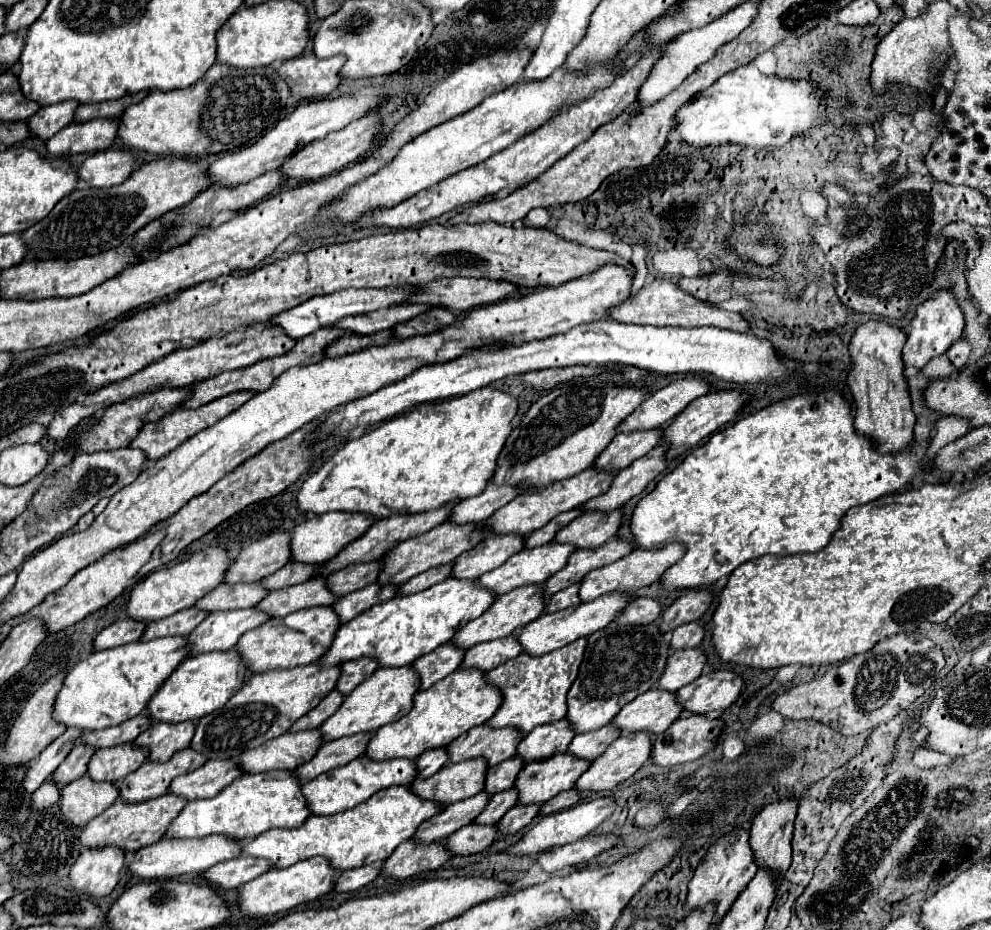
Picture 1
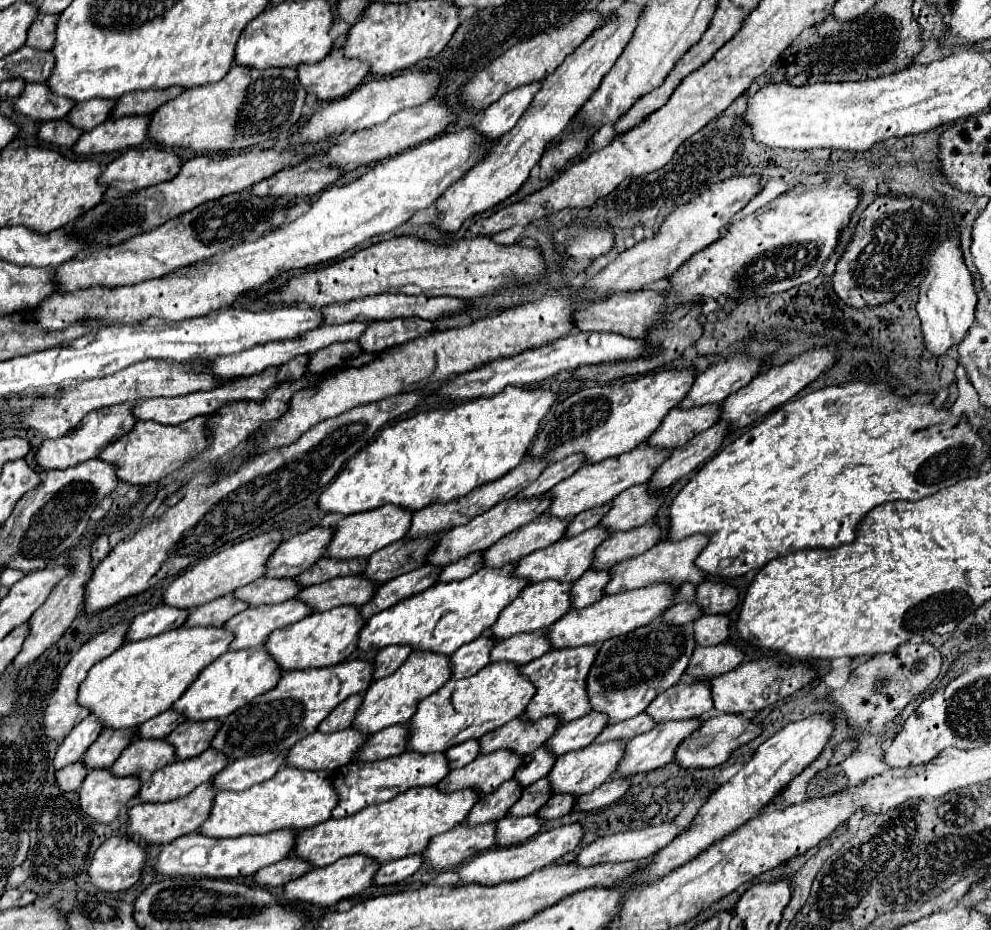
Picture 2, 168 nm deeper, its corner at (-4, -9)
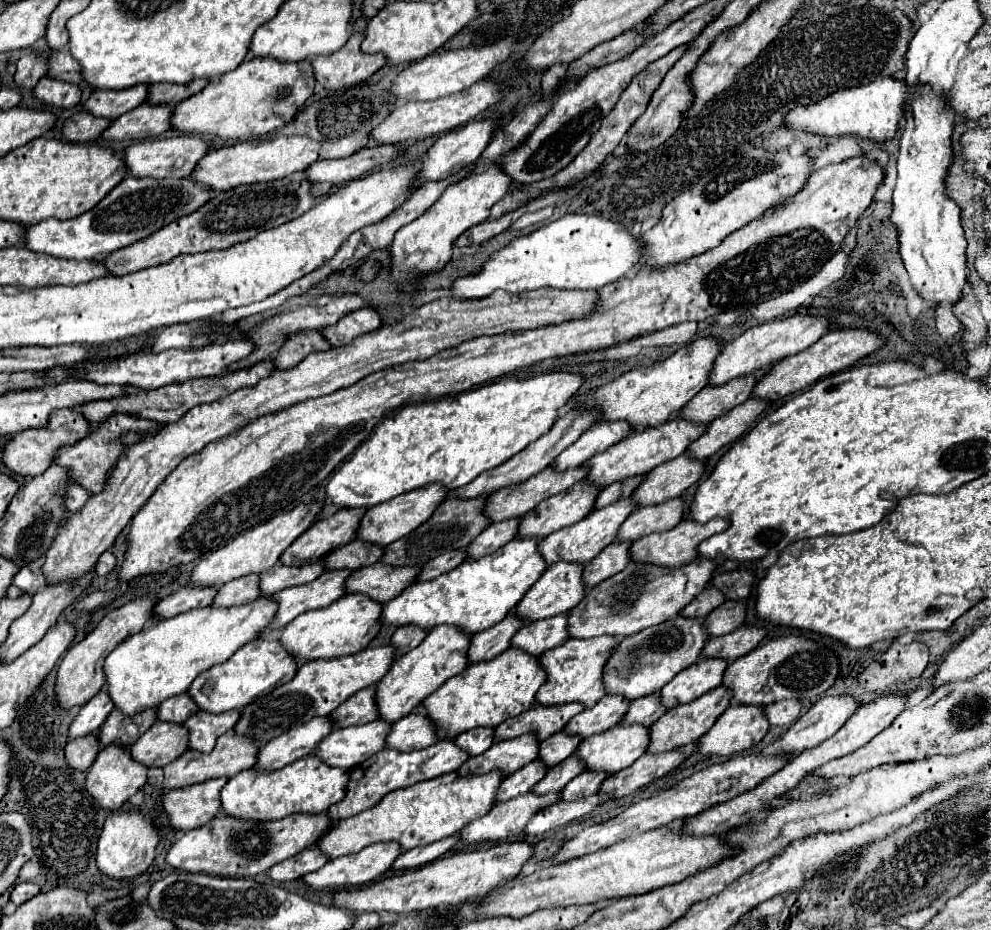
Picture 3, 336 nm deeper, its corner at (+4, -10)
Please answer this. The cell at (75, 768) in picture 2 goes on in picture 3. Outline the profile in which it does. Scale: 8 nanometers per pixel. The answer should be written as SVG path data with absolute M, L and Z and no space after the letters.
M91 733L87 737L79 737L67 743L65 747L65 763L67 767L75 769L75 771L87 771L95 757L97 757L99 749L97 749L97 733Z

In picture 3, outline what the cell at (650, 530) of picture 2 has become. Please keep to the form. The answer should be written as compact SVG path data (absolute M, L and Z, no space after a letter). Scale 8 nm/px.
M671 499L655 507L635 509L619 527L617 541L637 541L649 533L663 533L673 529L683 517L683 501Z

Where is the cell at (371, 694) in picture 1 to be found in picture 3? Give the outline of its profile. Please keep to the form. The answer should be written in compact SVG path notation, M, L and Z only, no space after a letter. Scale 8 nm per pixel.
M433 629L433 633L427 633L427 637L417 645L413 651L397 657L387 671L387 675L377 683L375 691L375 705L379 711L381 721L399 721L401 717L409 715L413 707L417 707L425 697L429 697L433 691L439 689L449 677L459 675L465 667L465 649L469 647L469 637L457 637L453 629Z

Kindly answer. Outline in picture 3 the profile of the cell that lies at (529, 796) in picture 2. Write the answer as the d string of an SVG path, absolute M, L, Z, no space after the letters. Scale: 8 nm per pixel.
M573 755L567 757L565 761L561 761L559 765L555 765L553 769L547 771L547 775L531 789L531 793L535 795L545 795L545 793L557 793L561 791L573 777L577 777L581 773L581 765L577 765L577 761L573 761Z

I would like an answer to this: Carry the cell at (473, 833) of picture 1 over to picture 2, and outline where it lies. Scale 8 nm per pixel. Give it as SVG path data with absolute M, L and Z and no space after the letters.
M535 814L533 816L521 816L521 818L505 816L497 824L497 844L499 846L511 846L511 844L525 842L527 838L535 836L543 828L543 824L545 822Z

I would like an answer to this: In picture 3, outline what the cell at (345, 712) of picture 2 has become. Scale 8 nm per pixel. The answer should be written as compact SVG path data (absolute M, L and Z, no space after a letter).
M375 685L357 691L347 701L343 701L329 717L333 717L335 727L351 727L351 725L365 725L377 719L377 707L373 703Z

